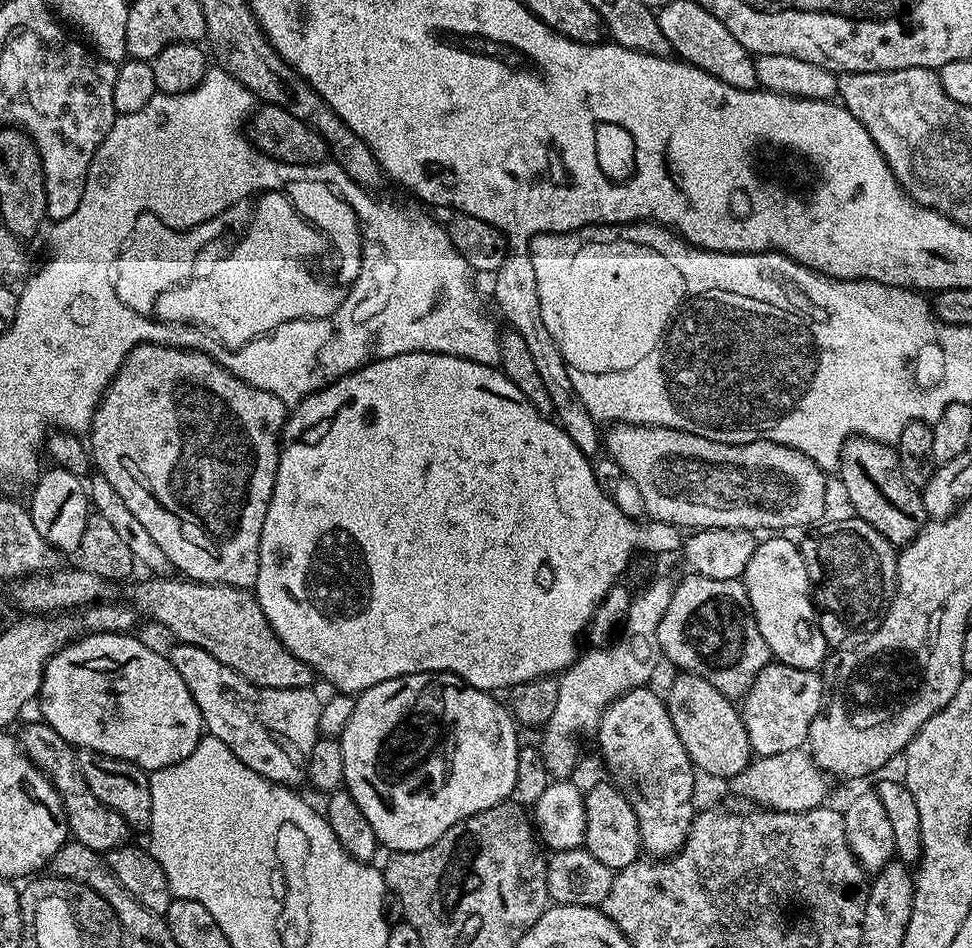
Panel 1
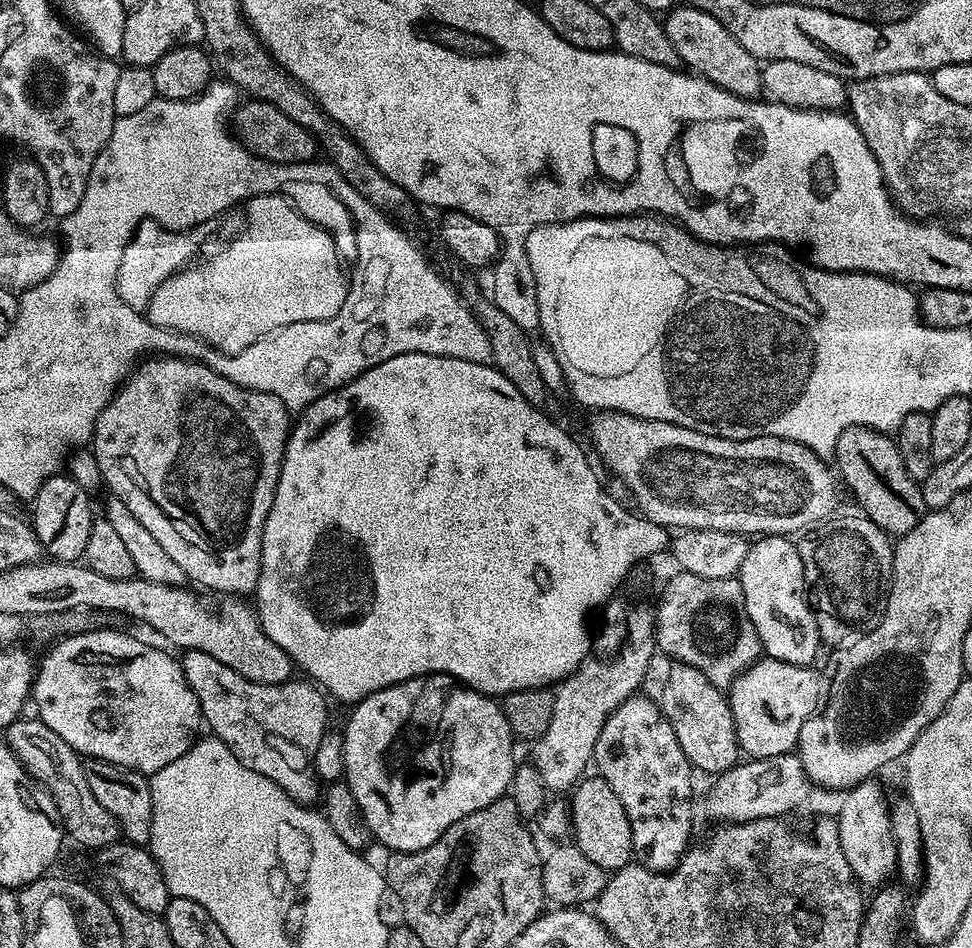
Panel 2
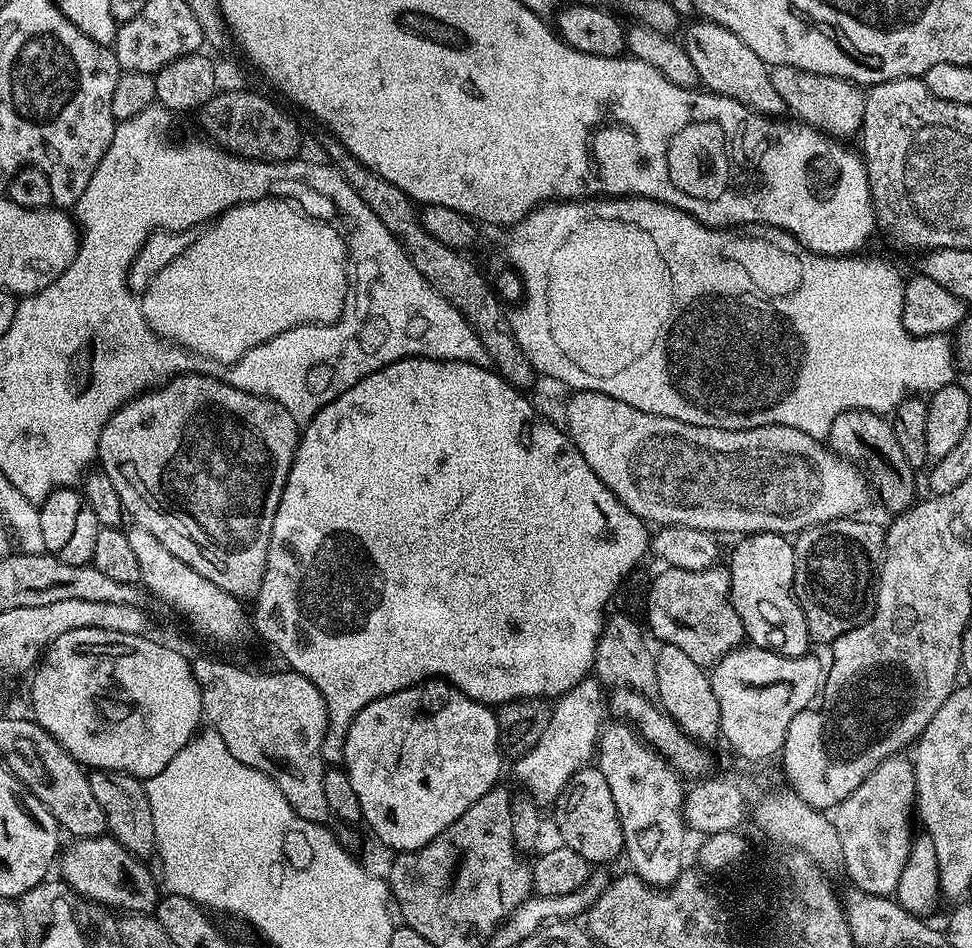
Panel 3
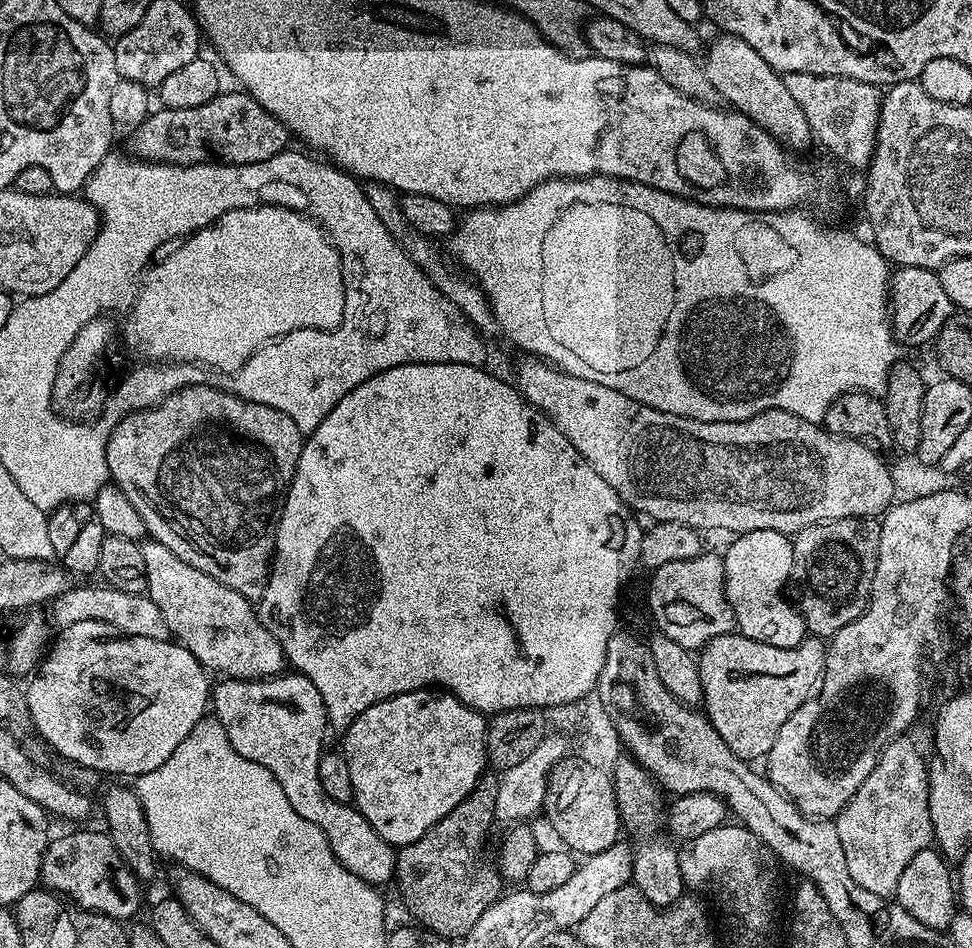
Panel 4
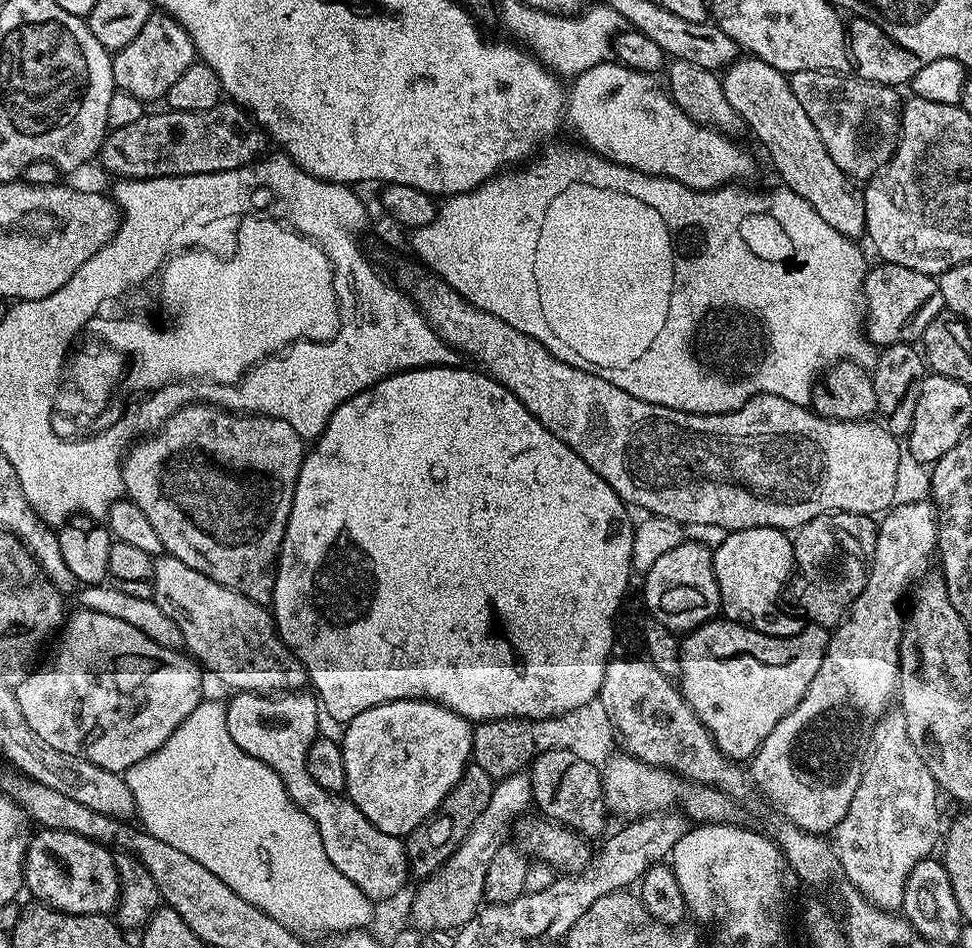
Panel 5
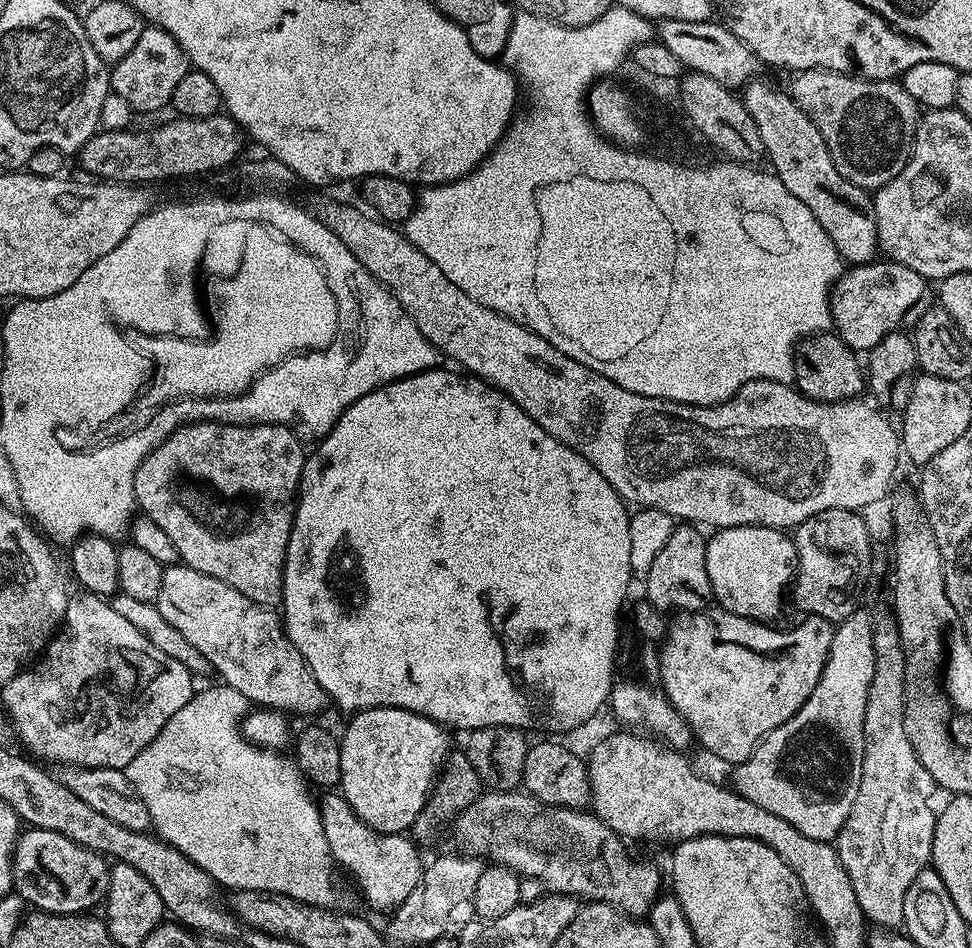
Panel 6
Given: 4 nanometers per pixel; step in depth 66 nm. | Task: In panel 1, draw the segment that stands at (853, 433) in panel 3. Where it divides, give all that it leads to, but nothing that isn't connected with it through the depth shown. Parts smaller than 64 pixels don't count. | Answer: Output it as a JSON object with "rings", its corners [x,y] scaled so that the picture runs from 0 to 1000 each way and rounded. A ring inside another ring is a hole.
{"rings":[[[873,460],[864,472],[862,503],[877,536],[884,547],[890,549],[919,576],[934,574],[953,552],[947,519],[928,504],[926,484],[921,472],[897,464],[893,460]]]}

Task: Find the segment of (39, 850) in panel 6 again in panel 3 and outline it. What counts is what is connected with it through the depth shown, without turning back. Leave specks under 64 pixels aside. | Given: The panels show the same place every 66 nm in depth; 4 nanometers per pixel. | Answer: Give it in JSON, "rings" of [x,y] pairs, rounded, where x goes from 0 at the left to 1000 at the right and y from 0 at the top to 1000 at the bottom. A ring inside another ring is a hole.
{"rings":[[[114,880],[87,886],[78,884],[73,889],[71,895],[69,891],[61,900],[60,924],[80,944],[112,960],[124,958],[122,961],[128,964],[134,962],[159,963],[160,951],[165,948],[167,941],[163,936],[162,925],[160,928],[156,925],[155,918],[148,912],[151,910],[145,904],[134,901],[134,897],[127,895]]]}

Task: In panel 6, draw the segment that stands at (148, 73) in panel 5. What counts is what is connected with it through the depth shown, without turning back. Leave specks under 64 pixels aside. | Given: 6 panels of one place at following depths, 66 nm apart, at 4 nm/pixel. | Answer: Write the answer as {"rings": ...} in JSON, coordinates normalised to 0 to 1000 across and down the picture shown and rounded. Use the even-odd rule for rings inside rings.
{"rings":[[[149,27],[138,53],[114,69],[113,93],[134,108],[137,119],[160,118],[176,111],[183,86],[191,82],[194,74],[193,59],[177,37],[166,30]]]}

